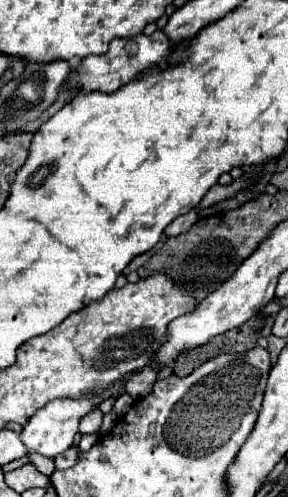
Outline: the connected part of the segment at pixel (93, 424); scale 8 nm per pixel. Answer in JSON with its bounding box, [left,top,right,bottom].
[79,409,103,433]

